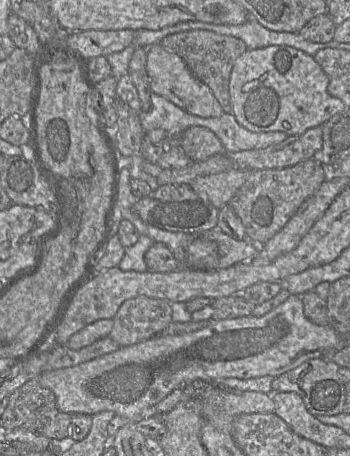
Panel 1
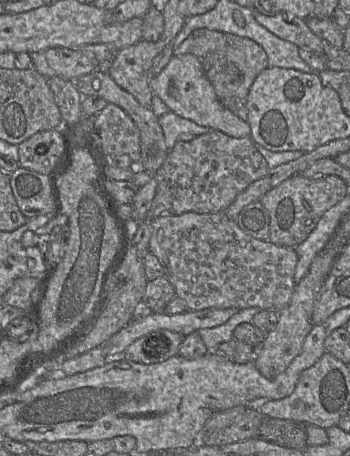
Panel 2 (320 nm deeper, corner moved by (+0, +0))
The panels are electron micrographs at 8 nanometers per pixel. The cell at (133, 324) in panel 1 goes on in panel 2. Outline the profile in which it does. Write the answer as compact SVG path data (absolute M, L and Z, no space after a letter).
M167 329L150 332L130 344L122 354L124 359L155 364L178 355L185 336Z

